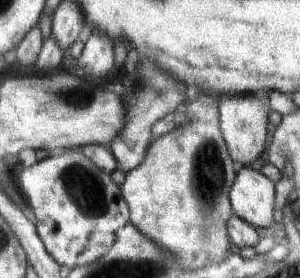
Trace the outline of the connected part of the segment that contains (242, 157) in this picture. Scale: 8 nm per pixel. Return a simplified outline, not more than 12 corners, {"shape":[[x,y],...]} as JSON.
{"shape":[[256,95],[217,99],[221,131],[234,161],[256,161],[268,113]]}

